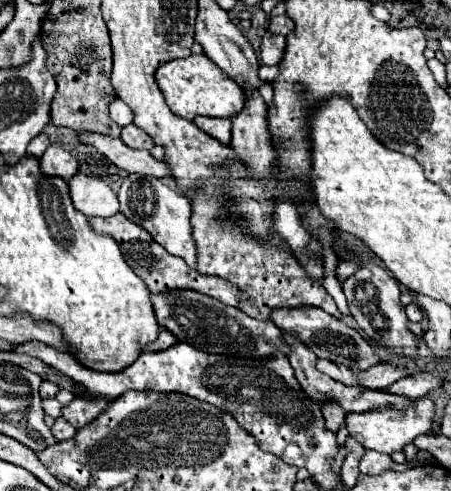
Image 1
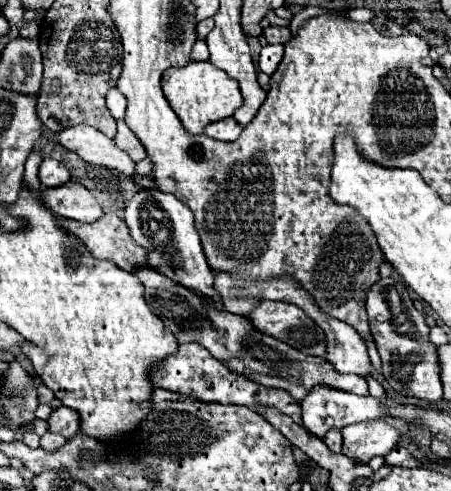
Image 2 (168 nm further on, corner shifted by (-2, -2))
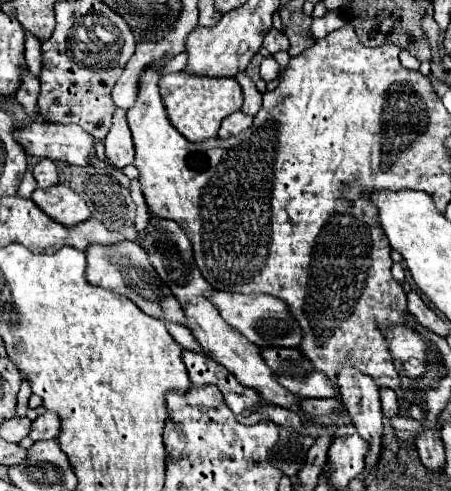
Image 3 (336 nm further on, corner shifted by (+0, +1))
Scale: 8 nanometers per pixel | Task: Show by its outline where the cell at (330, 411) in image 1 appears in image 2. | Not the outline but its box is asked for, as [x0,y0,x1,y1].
[325,429,343,453]

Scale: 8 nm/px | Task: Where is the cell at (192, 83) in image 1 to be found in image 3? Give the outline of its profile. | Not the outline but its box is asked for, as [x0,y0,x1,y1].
[159,72,243,142]

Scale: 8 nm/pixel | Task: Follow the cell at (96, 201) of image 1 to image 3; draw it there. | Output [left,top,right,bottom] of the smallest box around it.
[31,184,91,226]

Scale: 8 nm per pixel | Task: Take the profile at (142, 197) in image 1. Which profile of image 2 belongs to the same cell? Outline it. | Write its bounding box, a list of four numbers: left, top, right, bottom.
[125,189,223,309]

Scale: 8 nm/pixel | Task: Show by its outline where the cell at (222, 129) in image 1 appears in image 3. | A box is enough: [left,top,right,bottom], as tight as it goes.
[219,112,253,138]

